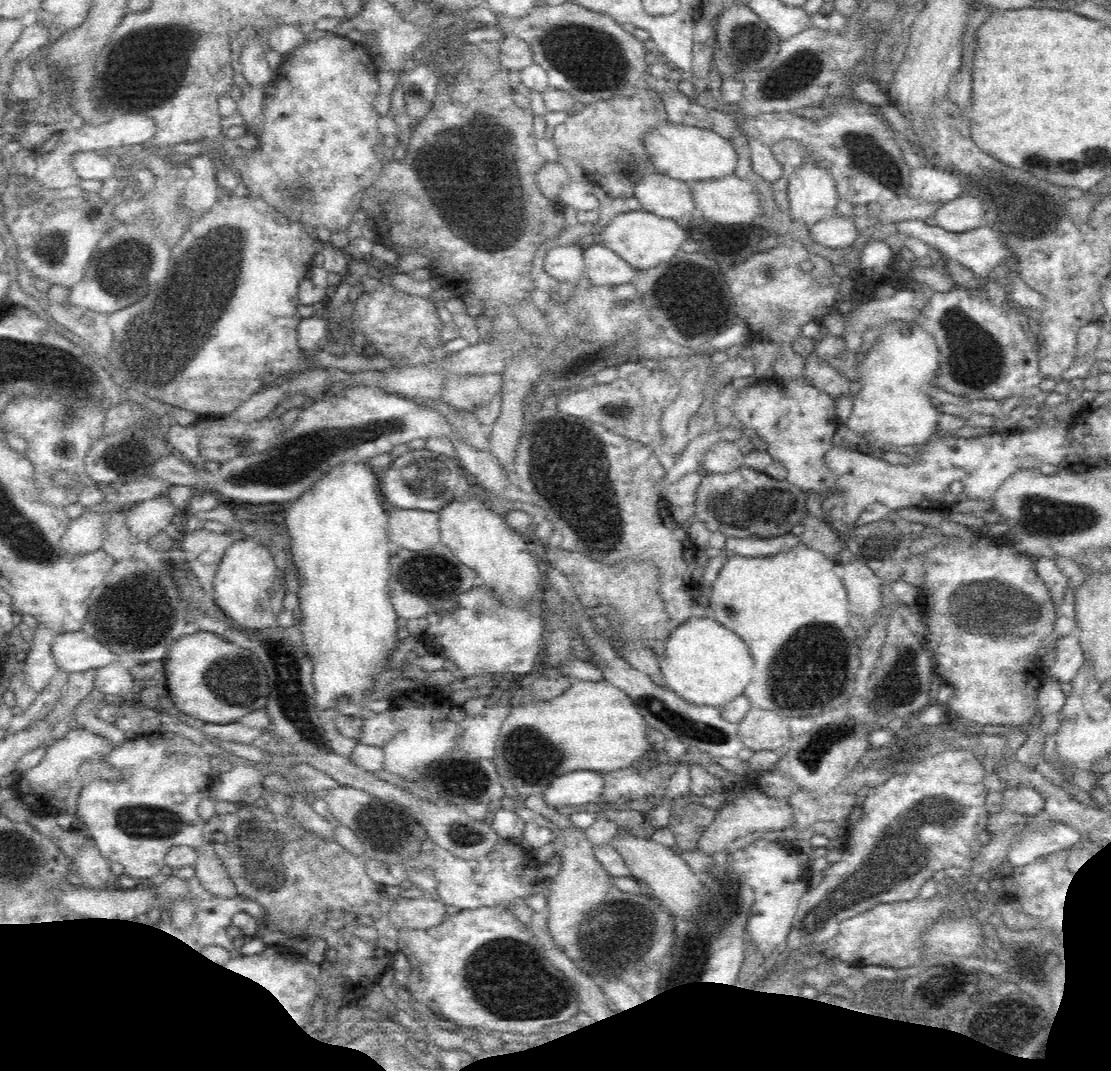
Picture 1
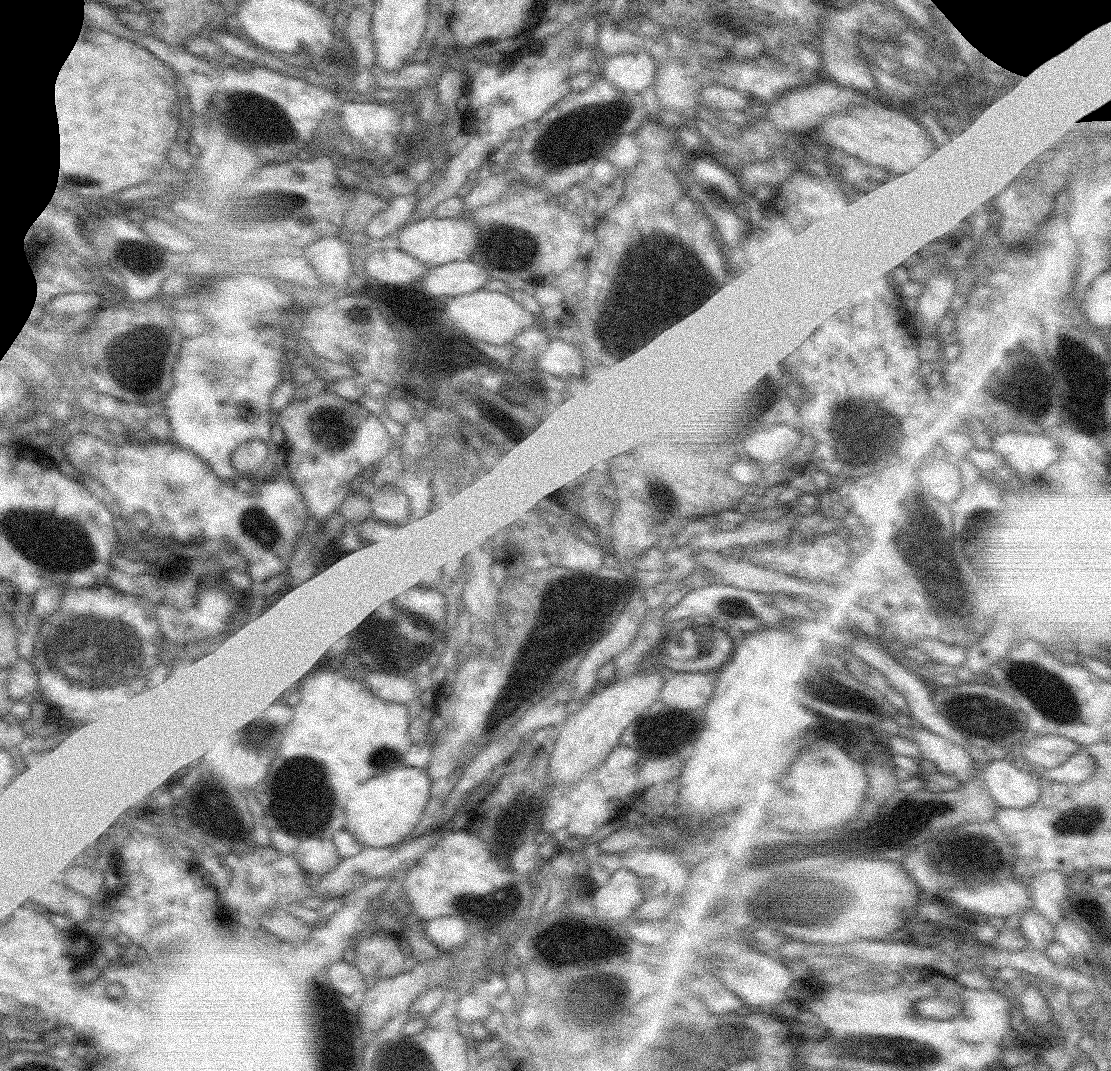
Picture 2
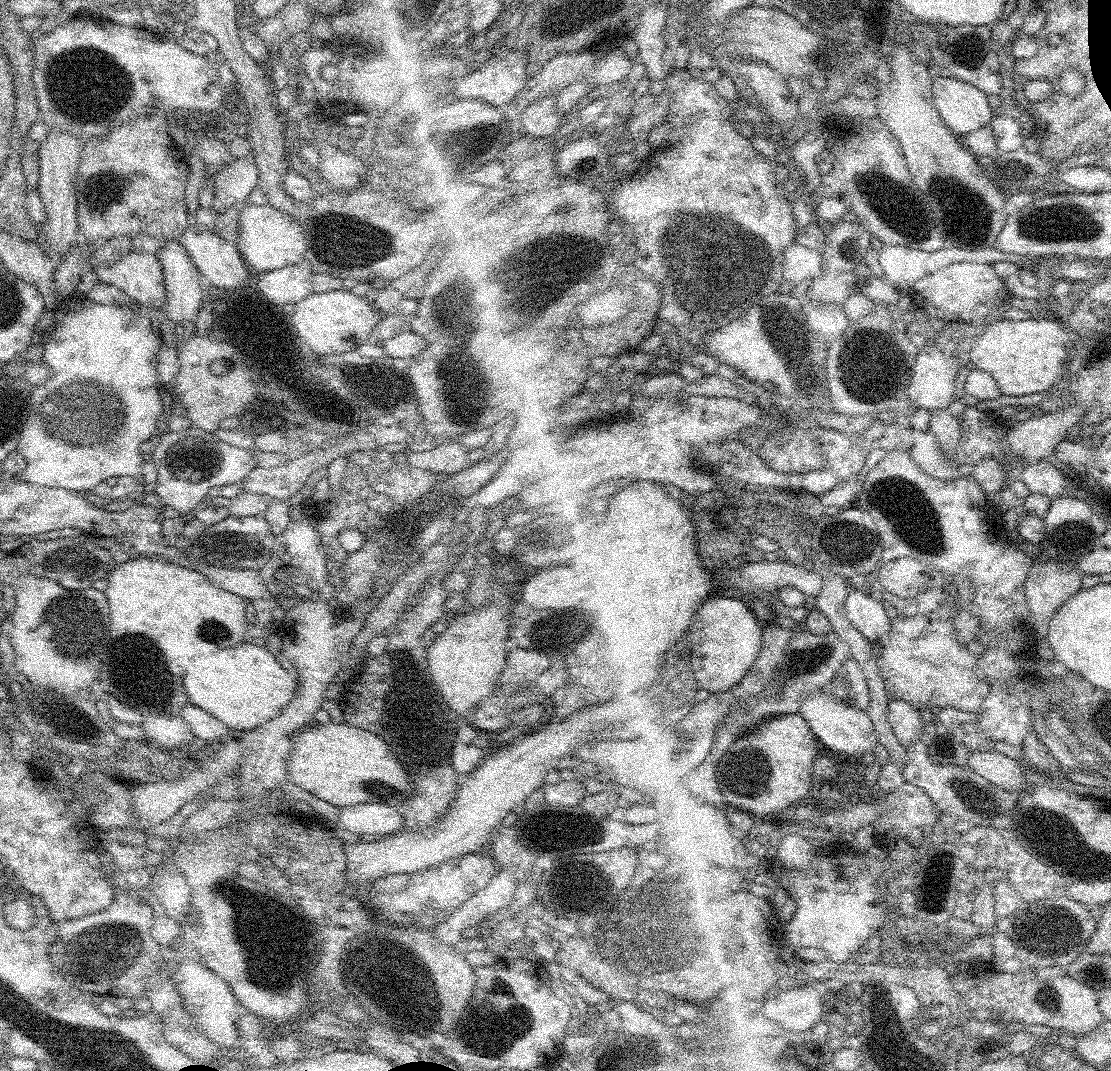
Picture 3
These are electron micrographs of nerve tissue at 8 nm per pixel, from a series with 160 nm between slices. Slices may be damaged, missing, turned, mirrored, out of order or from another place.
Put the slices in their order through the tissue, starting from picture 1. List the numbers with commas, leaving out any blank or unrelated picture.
1, 2, 3

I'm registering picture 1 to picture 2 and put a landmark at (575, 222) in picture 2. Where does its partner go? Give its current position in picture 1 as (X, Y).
(560, 129)

